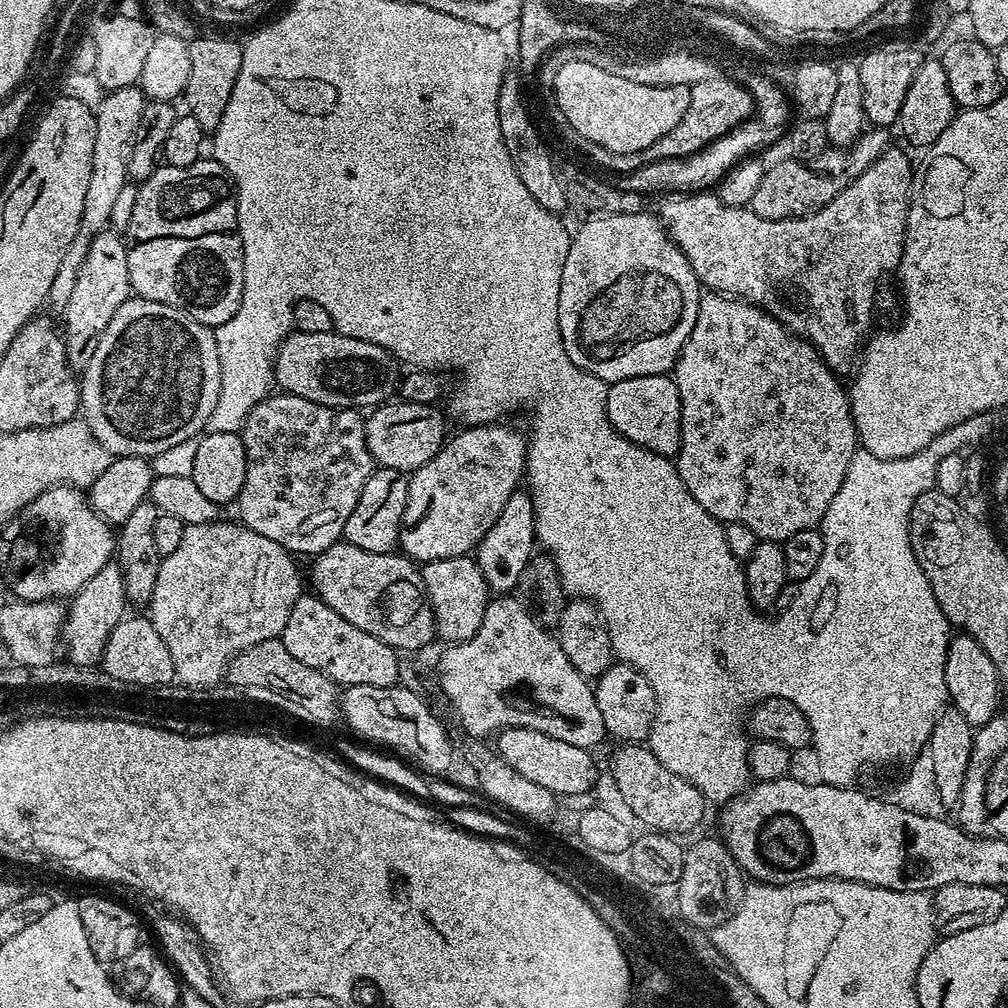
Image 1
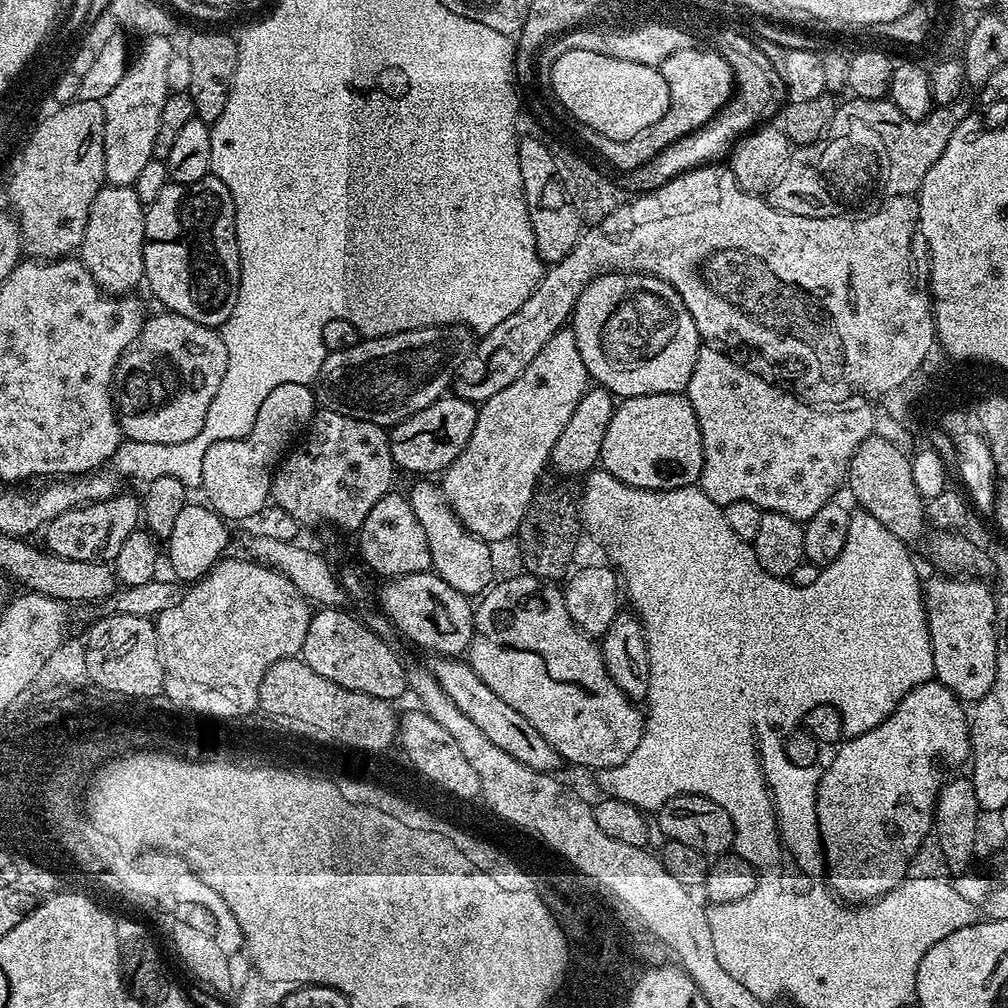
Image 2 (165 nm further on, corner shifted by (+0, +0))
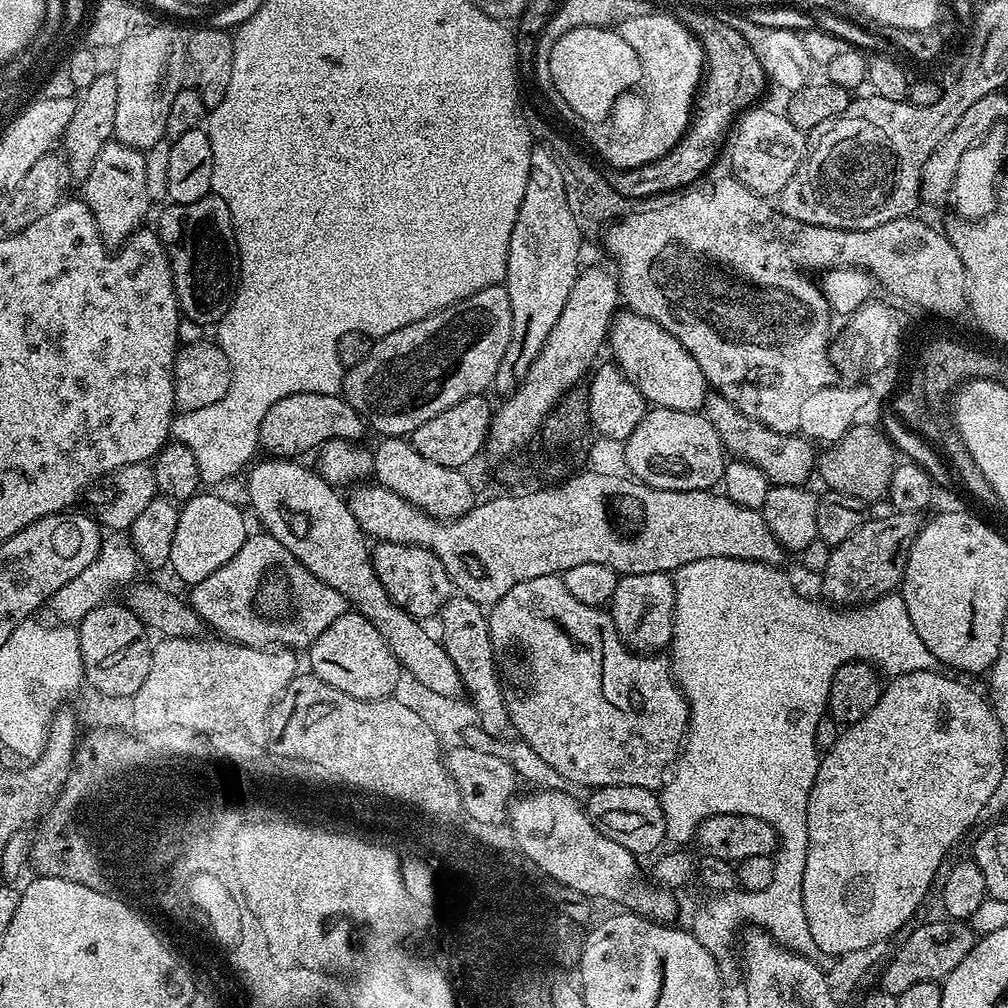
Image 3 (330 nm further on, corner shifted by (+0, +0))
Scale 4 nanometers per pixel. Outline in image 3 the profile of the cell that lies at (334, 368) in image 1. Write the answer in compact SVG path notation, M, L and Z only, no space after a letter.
M503 283L486 284L478 294L470 294L418 322L410 322L410 326L402 326L402 330L379 337L370 354L366 354L358 366L343 373L342 395L358 410L371 431L373 428L380 432L381 437L407 437L418 430L422 422L430 422L430 418L442 414L442 410L450 410L450 406L458 406L458 402L471 396L487 393L487 388L495 385L502 354L506 354L506 346L510 346L511 333L512 311L507 287Z

